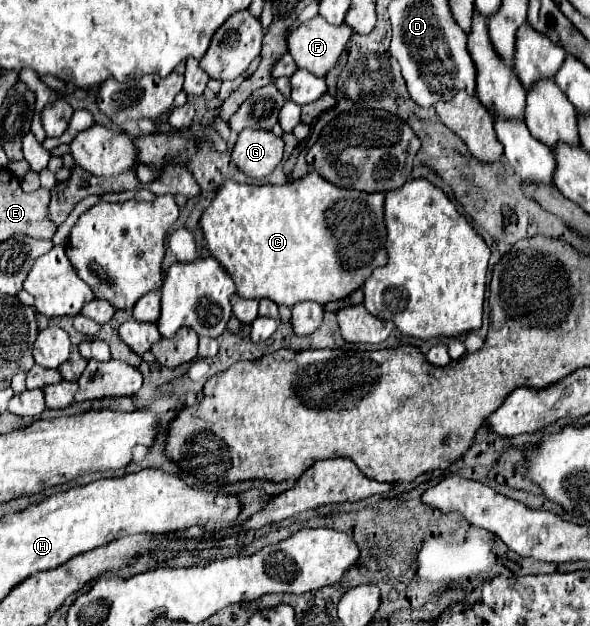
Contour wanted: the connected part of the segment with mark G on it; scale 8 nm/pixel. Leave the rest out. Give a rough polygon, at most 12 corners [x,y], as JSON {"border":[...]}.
{"border":[[245,129],[233,153],[249,177],[267,177],[283,159],[283,139]]}

